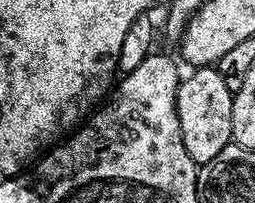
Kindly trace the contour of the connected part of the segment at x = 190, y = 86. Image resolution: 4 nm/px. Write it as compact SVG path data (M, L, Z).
M215 66L198 67L193 75L181 78L180 88L176 94L176 112L182 129L182 145L186 145L186 153L198 165L208 163L222 149L232 142L232 97L233 92L226 85Z

